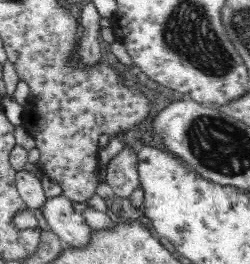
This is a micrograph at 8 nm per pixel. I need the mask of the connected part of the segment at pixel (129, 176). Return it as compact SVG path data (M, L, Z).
M124 143L123 149L107 165L107 183L120 198L130 198L138 188L137 153Z

